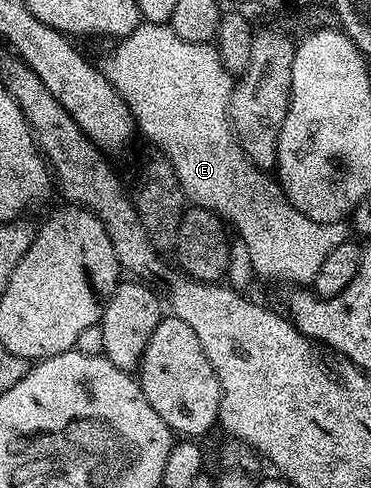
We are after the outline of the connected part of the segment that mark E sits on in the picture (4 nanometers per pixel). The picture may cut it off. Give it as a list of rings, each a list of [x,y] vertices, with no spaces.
[[[141,20],[131,35],[117,45],[120,46],[113,51],[112,58],[102,65],[102,72],[127,103],[128,110],[136,119],[137,130],[160,145],[159,152],[174,167],[185,198],[195,208],[208,209],[223,219],[234,233],[236,228],[235,236],[246,243],[250,263],[259,280],[311,286],[326,255],[330,255],[338,243],[349,240],[349,226],[344,221],[322,223],[302,215],[298,207],[290,204],[279,184],[273,178],[271,181],[265,170],[256,168],[249,161],[228,120],[228,100],[234,77],[222,63],[220,50],[212,43],[190,43],[182,39],[173,31],[171,24],[159,25],[146,20]]]

